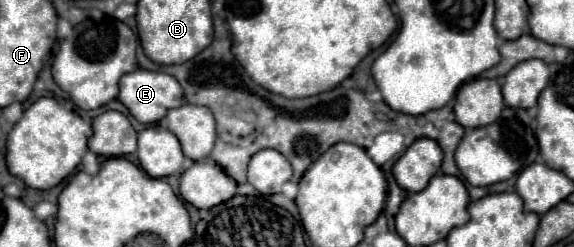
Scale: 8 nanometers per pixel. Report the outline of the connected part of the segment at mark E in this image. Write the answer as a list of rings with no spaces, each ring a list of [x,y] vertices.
[[[134,70],[120,78],[120,94],[118,100],[130,110],[130,114],[142,124],[160,122],[170,108],[178,108],[184,104],[184,90],[178,80],[164,72],[150,72],[150,70]]]

